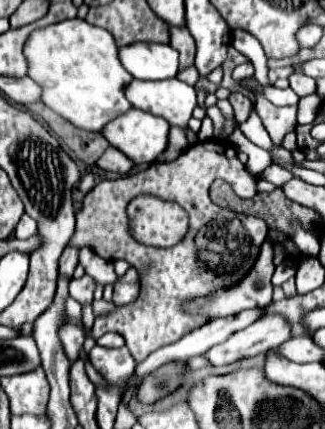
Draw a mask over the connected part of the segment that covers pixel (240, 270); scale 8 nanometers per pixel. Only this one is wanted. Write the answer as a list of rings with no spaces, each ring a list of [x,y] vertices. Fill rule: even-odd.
[[[216,139],[204,143],[200,141],[188,147],[186,153],[174,161],[154,161],[148,169],[138,173],[98,183],[84,197],[82,209],[76,213],[76,231],[70,239],[70,245],[78,245],[78,249],[88,247],[106,261],[126,259],[130,265],[136,265],[142,275],[142,289],[134,303],[116,307],[106,317],[96,317],[90,331],[86,331],[80,319],[66,317],[66,323],[82,327],[84,335],[92,339],[100,339],[108,331],[120,333],[126,337],[126,347],[134,359],[146,359],[152,351],[170,345],[192,329],[208,323],[208,319],[184,311],[182,303],[240,281],[254,265],[260,245],[268,235],[268,227],[260,217],[238,215],[210,201],[208,189],[214,179],[228,181],[238,195],[256,195],[256,177],[244,169],[234,145],[230,141]],[[142,193],[176,201],[188,211],[190,229],[180,243],[168,249],[154,249],[132,239],[128,231],[126,205],[130,199]]]

